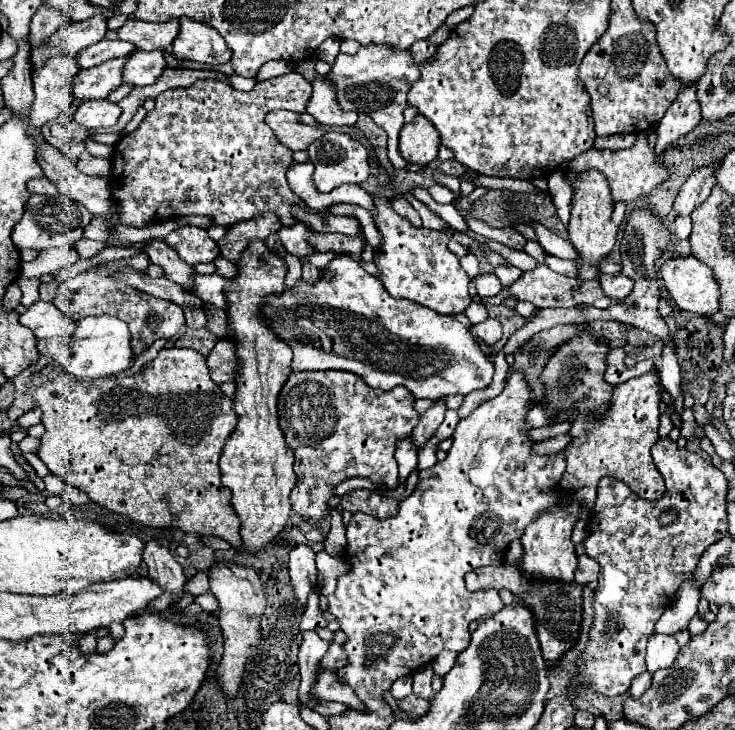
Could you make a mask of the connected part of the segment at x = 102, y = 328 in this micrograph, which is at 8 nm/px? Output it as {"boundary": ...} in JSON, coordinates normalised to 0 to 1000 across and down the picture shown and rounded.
{"boundary":[[[148,432],[110,437],[105,442],[105,453],[97,462],[75,462],[64,467],[64,481],[80,500],[86,500],[97,514],[107,519],[135,519],[162,514],[170,505],[176,505],[184,492],[173,442]]]}

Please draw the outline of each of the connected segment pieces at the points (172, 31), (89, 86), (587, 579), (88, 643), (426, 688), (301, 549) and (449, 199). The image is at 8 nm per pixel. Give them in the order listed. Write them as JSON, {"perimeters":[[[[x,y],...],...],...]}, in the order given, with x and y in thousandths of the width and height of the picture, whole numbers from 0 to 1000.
{"perimeters":[[[[173,26],[159,45],[162,53],[181,59],[184,67],[208,70],[233,64],[235,53],[241,51],[241,42],[244,42],[244,26],[227,32],[197,32],[186,26]]],[[[176,75],[165,78],[165,81],[143,84],[124,95],[110,95],[99,108],[102,133],[110,138],[146,136],[146,130],[167,114],[165,103],[167,103],[167,92],[170,92],[173,81],[176,81]]],[[[790,760],[788,777],[782,782],[782,796],[785,799],[804,799],[804,796],[812,796],[812,790],[815,790],[815,774],[804,763]]],[[[121,866],[113,870],[107,888],[116,897],[127,895],[132,886],[132,873],[127,866]]],[[[578,911],[573,916],[567,916],[562,925],[562,949],[570,952],[570,955],[578,955],[584,958],[589,952],[586,947],[586,927],[589,927],[589,916],[586,911]]],[[[404,747],[393,758],[393,790],[396,790],[396,799],[401,804],[404,826],[416,832],[423,801],[431,793],[429,755],[420,747]]],[[[586,253],[584,264],[595,278],[616,278],[619,275],[619,264],[603,253]]]]}

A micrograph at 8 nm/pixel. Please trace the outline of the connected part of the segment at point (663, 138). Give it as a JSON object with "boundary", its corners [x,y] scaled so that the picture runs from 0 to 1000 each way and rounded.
{"boundary":[[[929,119],[918,136],[918,141],[907,149],[905,160],[894,171],[894,199],[891,207],[899,212],[907,201],[913,201],[927,185],[935,185],[954,166],[954,147],[948,141],[948,119]]]}

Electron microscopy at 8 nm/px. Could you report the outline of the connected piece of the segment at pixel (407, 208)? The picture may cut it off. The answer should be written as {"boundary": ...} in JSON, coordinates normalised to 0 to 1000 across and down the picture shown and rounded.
{"boundary":[[[532,273],[532,284],[537,286],[540,295],[556,300],[565,311],[573,311],[573,297],[570,297],[570,292],[567,292],[551,273]]]}

